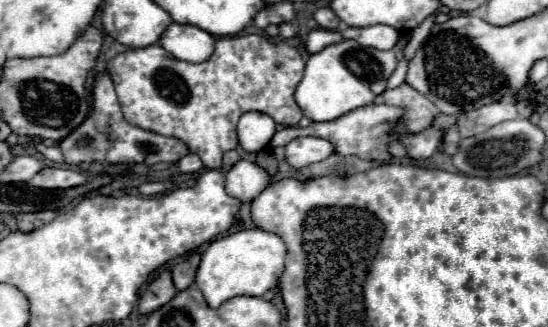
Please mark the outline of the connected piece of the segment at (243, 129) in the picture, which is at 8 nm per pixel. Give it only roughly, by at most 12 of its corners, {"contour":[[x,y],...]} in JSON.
{"contour":[[246,112],[238,140],[246,152],[260,152],[276,132],[262,112]]}

